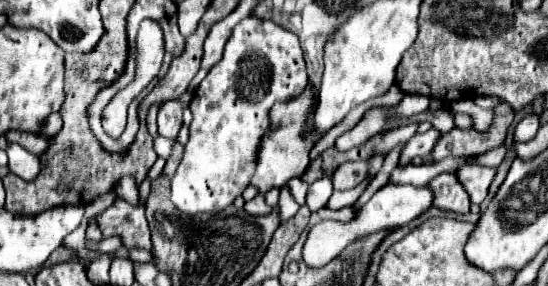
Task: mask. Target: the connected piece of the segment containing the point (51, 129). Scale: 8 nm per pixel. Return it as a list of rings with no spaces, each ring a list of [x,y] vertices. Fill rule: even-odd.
[[[53,113],[48,118],[43,126],[41,135],[54,136],[62,128],[63,122],[59,113]]]

